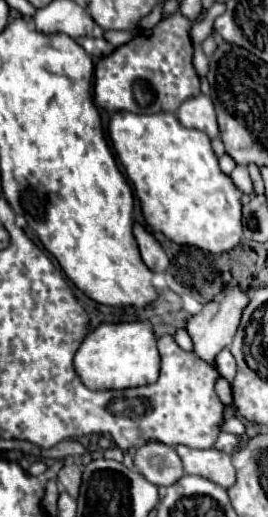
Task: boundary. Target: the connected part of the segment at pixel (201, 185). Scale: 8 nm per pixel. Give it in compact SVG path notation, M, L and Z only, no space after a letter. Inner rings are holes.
M119 111L109 121L109 137L127 177L133 181L135 193L141 201L145 223L161 231L165 237L179 245L191 245L209 253L223 253L241 241L241 191L233 179L219 169L219 159L211 149L211 139L197 129L183 127L173 113L137 115Z

